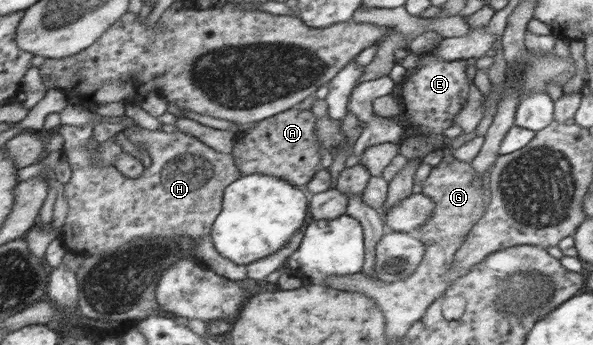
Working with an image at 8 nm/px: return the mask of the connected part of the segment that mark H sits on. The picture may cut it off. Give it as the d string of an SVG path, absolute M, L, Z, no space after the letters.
M90 123L85 127L75 127L74 125L62 124L58 131L65 137L64 144L64 154L67 156L67 161L70 163L70 168L72 169L72 178L64 185L64 197L67 199L69 205L68 214L61 231L61 239L64 241L64 245L69 251L78 251L87 255L95 254L96 256L100 253L111 252L117 246L123 245L126 241L141 236L142 238L162 238L163 236L189 236L190 238L201 238L207 236L210 232L210 227L214 224L214 220L217 218L219 212L222 211L222 193L226 190L227 186L230 186L232 182L241 177L241 172L239 172L238 165L235 165L234 157L230 154L217 153L198 141L194 136L183 133L181 131L166 133L162 130L147 130L141 128L141 130L127 132L124 134L127 140L133 141L135 144L140 144L142 149L145 149L151 162L149 167L143 169L142 175L139 175L137 179L129 179L123 176L122 173L116 171L114 167L101 167L95 162L95 157L93 157L93 151L89 151L89 139L93 135L93 126L95 123Z

